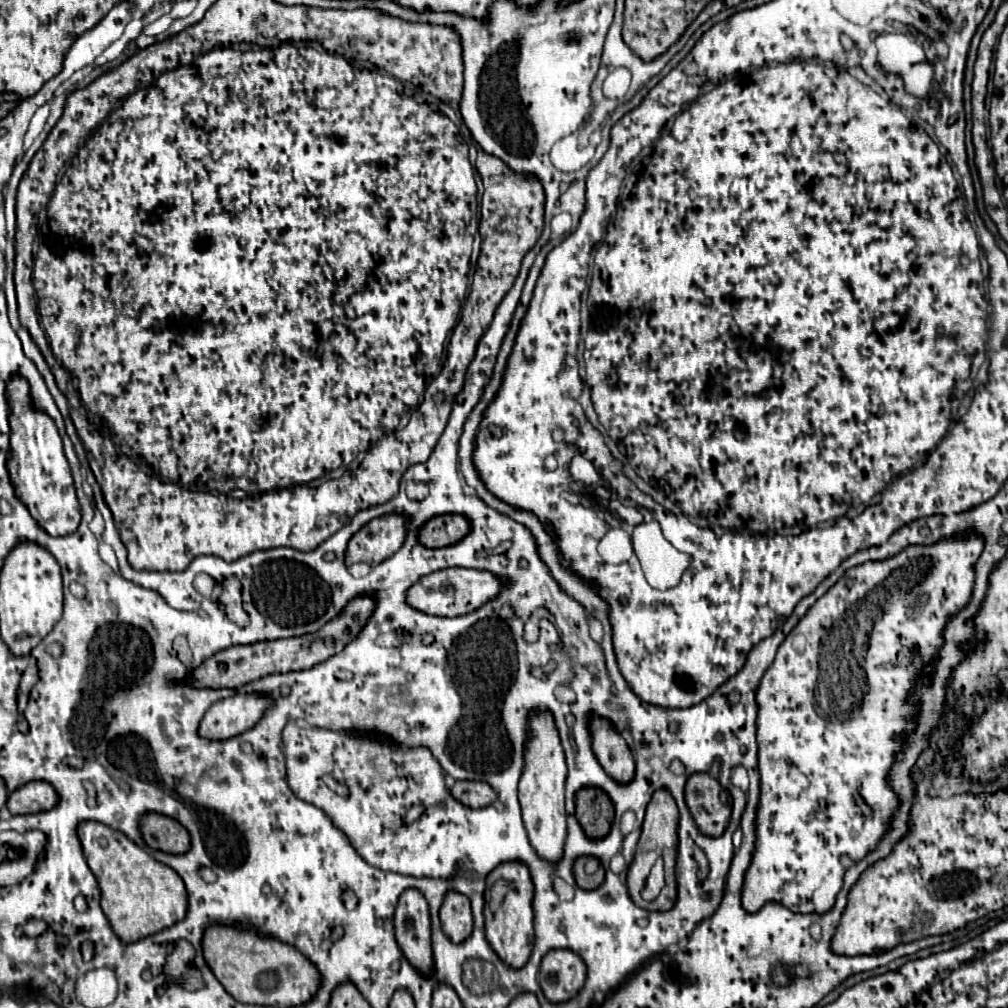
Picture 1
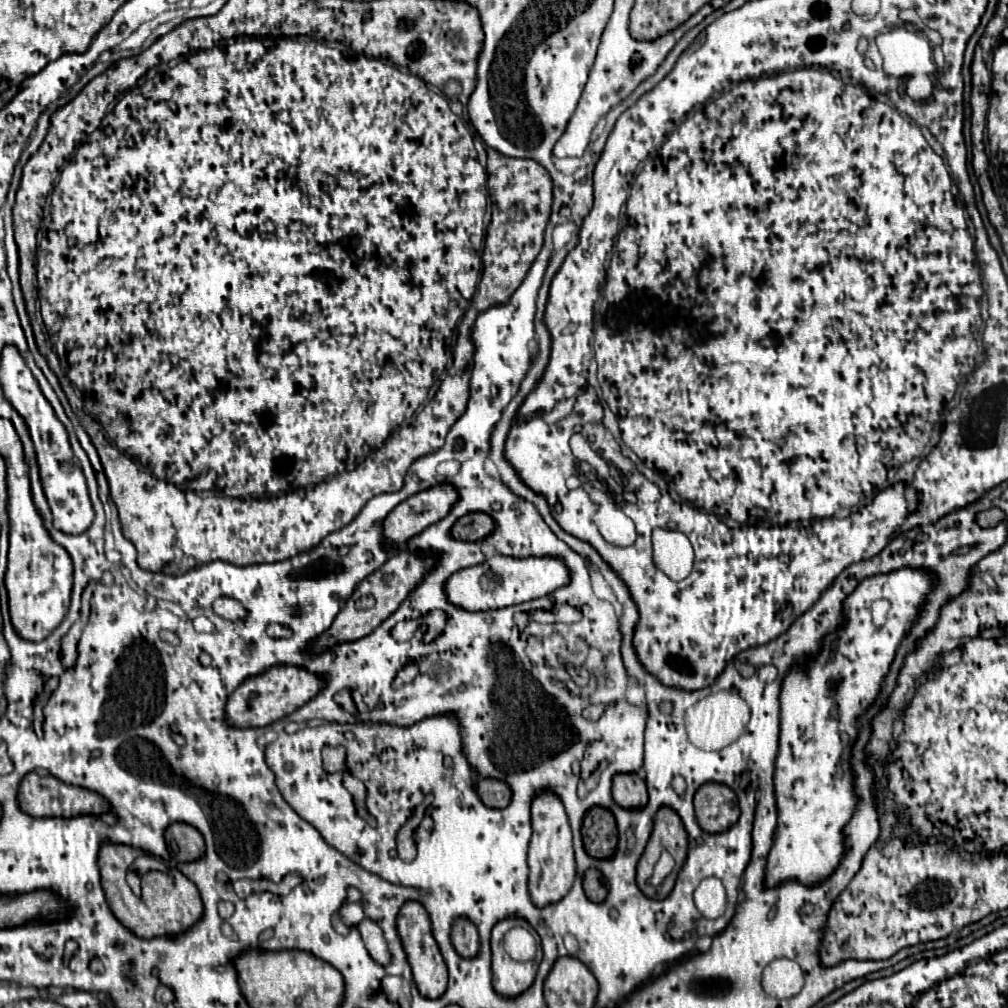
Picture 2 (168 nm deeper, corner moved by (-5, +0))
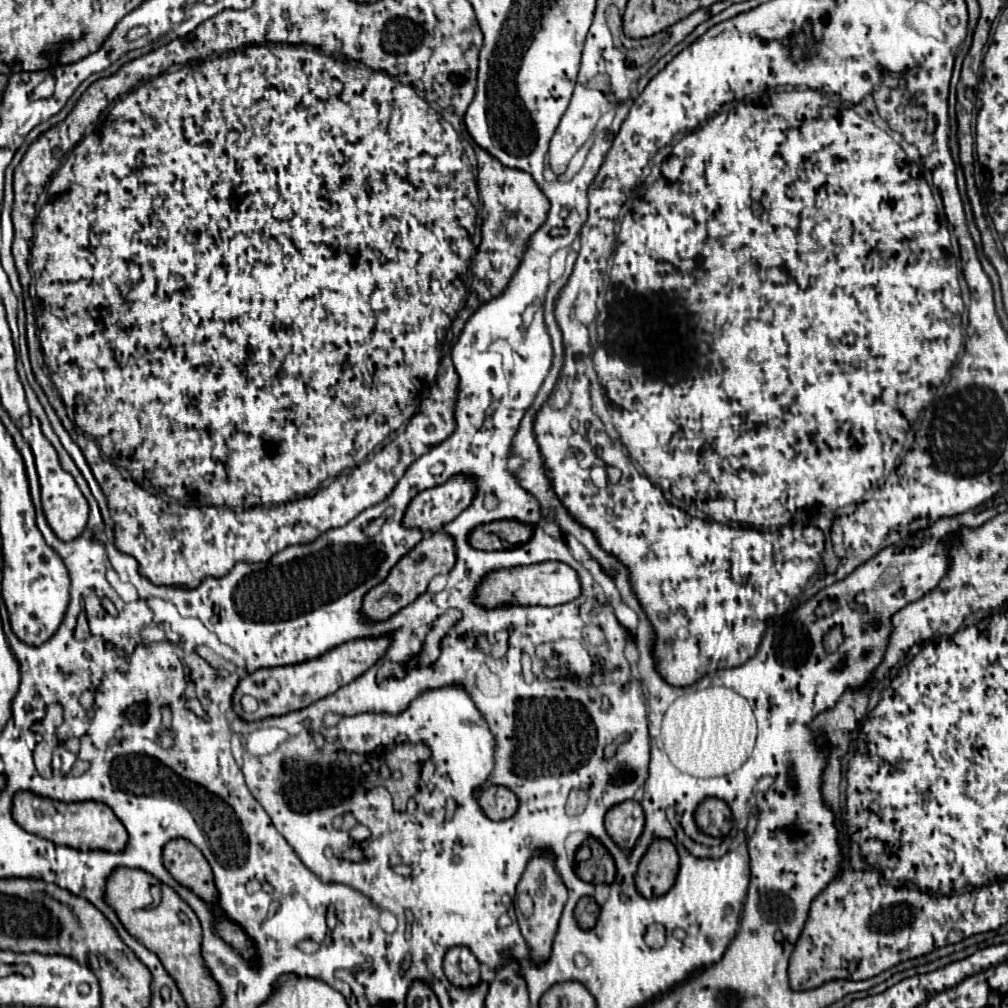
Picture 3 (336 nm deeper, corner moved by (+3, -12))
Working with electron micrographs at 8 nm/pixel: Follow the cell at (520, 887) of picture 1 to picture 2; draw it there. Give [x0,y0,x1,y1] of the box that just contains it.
[492,918,538,996]

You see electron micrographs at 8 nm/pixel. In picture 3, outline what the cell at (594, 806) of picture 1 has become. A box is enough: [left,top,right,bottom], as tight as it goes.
[576,838,616,884]

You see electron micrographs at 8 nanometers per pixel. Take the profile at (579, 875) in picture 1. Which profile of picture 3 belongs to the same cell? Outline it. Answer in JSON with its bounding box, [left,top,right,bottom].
[574,896,600,930]

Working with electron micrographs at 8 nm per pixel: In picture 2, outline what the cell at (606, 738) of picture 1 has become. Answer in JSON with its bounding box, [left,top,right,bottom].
[612,774,648,808]

